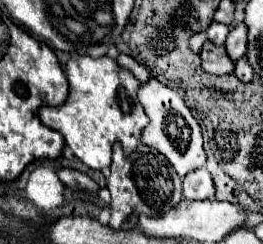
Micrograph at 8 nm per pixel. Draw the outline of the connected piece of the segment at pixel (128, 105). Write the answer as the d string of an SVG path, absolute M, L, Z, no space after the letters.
M73 57L67 63L67 79L71 83L69 99L61 107L41 107L41 121L49 129L59 131L75 157L95 171L111 165L111 147L115 141L123 145L125 155L131 155L149 123L149 117L137 99L141 81L135 79L129 69L119 67L111 57Z

